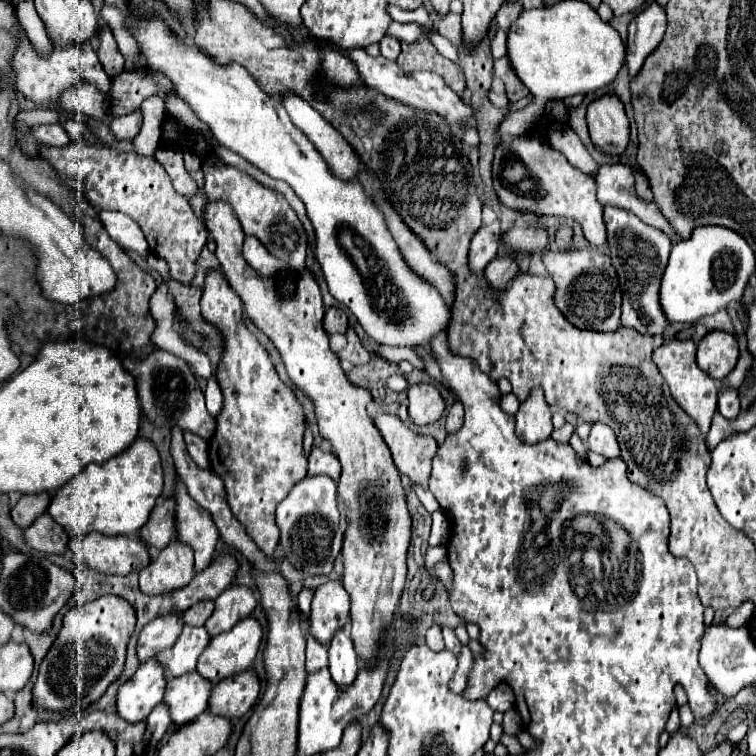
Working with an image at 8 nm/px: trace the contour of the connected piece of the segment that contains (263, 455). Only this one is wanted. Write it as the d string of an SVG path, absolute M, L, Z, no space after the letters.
M218 269L206 271L202 289L202 315L218 325L226 335L226 353L216 371L224 393L224 409L216 417L216 431L210 439L212 469L224 479L228 505L240 519L256 545L272 555L278 543L276 507L300 479L306 475L306 457L302 451L304 411L294 393L278 379L268 353L256 337L240 325L242 301Z

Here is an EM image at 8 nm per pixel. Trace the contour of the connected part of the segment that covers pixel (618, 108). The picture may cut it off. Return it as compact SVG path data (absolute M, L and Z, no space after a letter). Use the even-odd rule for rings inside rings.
M604 95L588 105L588 129L594 147L610 157L624 155L628 147L628 117L624 105L614 95Z

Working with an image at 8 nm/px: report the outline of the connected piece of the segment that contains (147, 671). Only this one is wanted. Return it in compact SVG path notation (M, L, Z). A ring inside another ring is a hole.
M158 659L144 661L138 671L128 679L116 695L116 711L122 719L136 723L150 715L150 711L162 703L166 687L164 667Z

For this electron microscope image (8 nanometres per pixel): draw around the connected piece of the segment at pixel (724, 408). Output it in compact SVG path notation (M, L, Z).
M718 387L718 411L728 419L734 419L738 415L738 411L740 411L738 389L734 389L734 387Z

